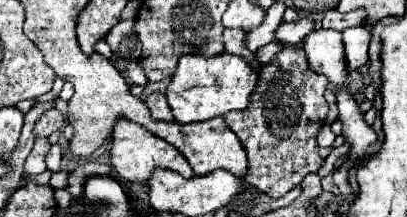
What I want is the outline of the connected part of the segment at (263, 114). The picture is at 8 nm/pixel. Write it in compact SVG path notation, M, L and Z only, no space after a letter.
M284 47L266 67L260 67L258 83L250 93L246 111L230 111L230 115L224 115L226 125L238 135L248 153L246 181L258 191L280 199L300 185L306 173L316 173L324 163L318 155L316 135L328 113L324 99L326 85L326 77L308 67L304 49Z

